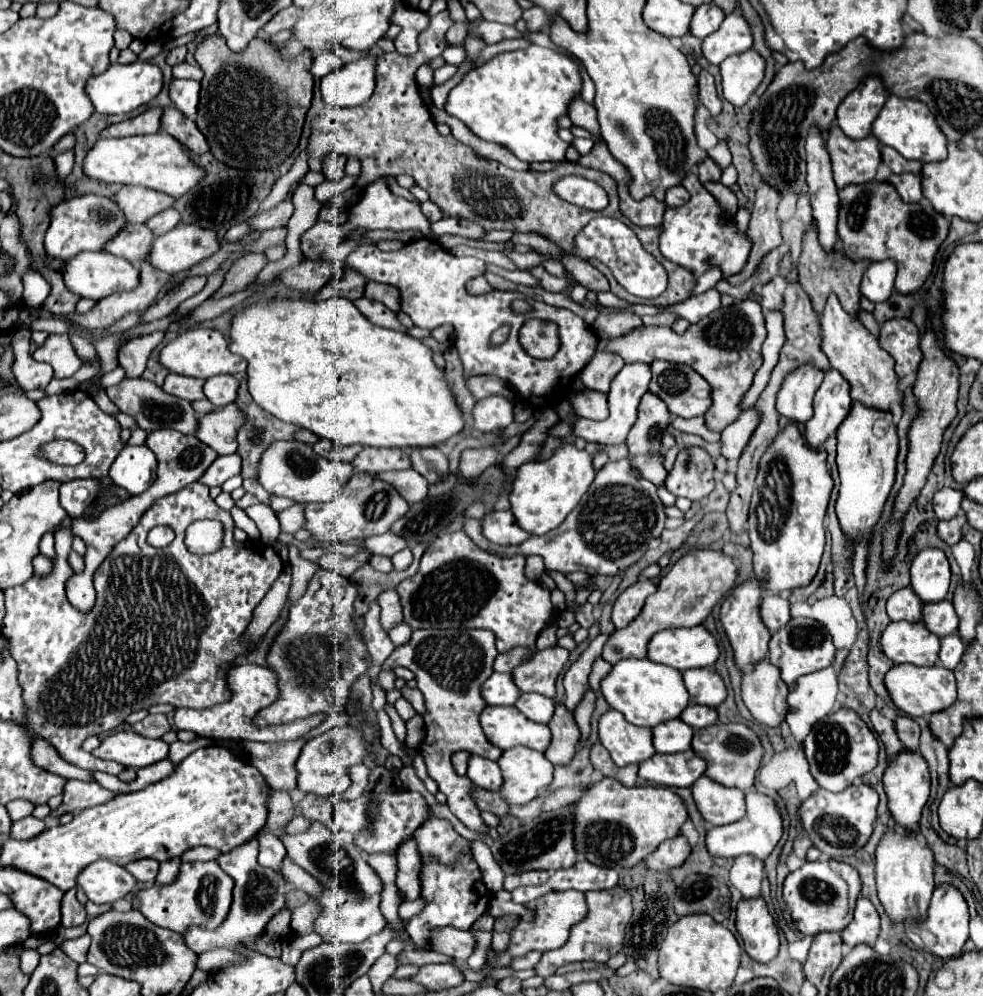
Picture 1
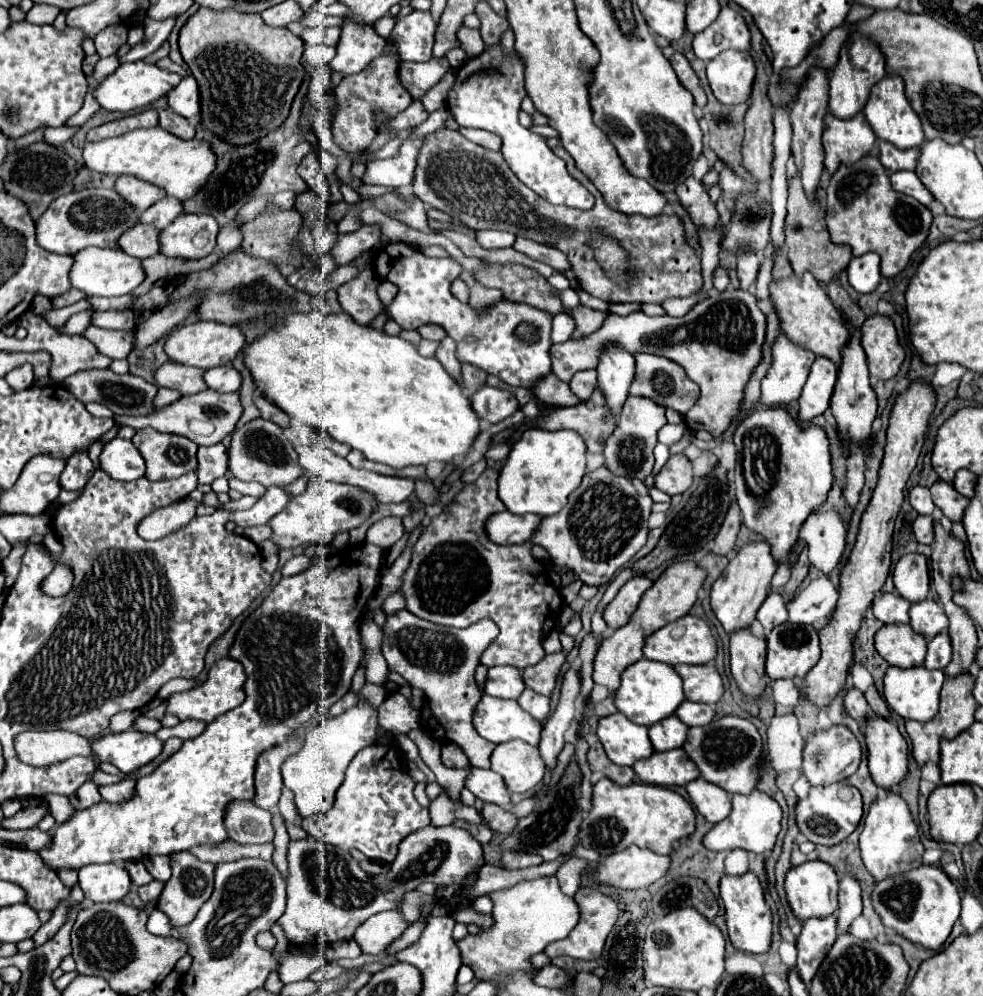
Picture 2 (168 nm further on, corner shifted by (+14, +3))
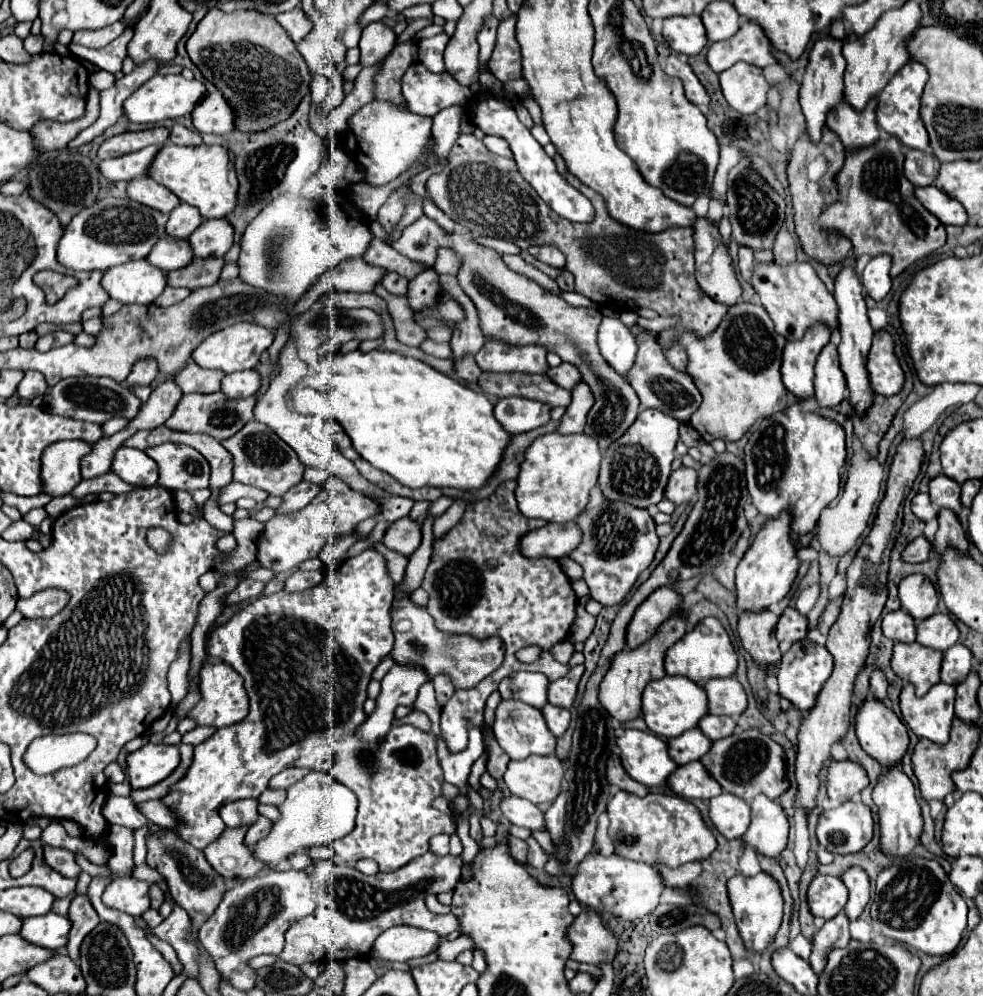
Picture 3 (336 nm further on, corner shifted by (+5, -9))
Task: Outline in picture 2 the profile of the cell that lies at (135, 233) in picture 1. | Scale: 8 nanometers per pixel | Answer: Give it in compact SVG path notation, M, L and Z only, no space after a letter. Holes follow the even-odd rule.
M137 224L137 228L131 228L129 232L125 232L125 236L121 236L119 248L143 260L161 252L159 236L161 230L155 228L153 224Z

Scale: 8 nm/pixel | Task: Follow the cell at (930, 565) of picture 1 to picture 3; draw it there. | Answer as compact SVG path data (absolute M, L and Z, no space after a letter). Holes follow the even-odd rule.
M910 574L900 582L900 602L914 620L924 620L936 612L938 594L924 574Z

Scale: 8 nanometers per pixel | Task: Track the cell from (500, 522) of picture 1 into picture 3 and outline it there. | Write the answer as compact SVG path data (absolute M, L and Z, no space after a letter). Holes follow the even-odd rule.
M550 522L542 528L536 528L534 532L528 532L520 540L522 554L526 558L554 558L560 560L568 556L578 544L580 544L582 532L578 530L576 522L566 522L566 524L556 524Z

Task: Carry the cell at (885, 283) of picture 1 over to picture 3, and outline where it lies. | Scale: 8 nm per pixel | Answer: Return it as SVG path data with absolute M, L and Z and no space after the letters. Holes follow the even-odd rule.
M886 254L876 256L866 264L866 268L864 268L862 276L860 276L862 286L866 288L868 296L874 298L876 302L880 302L892 288L892 282L890 282L890 276L888 276L890 264L892 264L890 256L886 256Z

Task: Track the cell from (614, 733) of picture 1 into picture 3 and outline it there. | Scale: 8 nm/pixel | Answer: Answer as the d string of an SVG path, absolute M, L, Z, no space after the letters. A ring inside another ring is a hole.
M626 730L618 740L622 750L622 766L644 786L662 786L666 778L678 768L668 756L666 742L642 730Z

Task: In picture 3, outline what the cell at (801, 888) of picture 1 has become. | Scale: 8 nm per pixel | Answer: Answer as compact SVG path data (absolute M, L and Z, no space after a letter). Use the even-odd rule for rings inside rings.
M816 876L808 888L808 906L812 916L830 920L844 910L848 888L836 876Z

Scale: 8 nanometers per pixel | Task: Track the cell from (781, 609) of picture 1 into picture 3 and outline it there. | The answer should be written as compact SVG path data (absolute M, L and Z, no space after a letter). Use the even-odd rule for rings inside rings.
M786 608L778 620L776 626L776 638L782 642L798 642L802 638L806 638L808 632L808 620L806 616L802 616L798 610L794 608Z

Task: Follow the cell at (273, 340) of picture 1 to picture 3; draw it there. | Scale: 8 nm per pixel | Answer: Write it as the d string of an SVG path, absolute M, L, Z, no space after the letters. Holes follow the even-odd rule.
M356 348L348 354L336 352L334 356L318 358L312 366L308 366L308 376L296 384L296 392L290 392L290 404L296 412L306 416L338 420L344 432L350 436L354 450L366 462L382 472L388 472L400 484L410 488L480 488L496 470L510 440L508 432L492 414L492 402L482 392L466 388L464 384L416 358L388 350L374 350L364 354L360 348Z

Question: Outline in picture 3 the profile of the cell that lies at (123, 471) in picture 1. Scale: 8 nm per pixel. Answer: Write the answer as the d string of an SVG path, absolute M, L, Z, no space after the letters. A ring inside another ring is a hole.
M118 448L112 462L112 472L118 474L124 482L140 488L148 488L158 482L156 462L136 448Z

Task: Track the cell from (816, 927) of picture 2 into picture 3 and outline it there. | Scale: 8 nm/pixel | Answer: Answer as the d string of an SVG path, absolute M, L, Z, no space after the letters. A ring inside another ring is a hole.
M844 912L828 920L820 932L816 934L812 942L812 954L810 954L810 966L814 968L816 974L820 974L826 966L828 952L834 948L844 948L850 942L850 932L848 932L848 918Z

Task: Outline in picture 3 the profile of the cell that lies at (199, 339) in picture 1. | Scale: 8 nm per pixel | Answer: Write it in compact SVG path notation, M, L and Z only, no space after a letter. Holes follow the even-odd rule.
M238 322L238 324L226 326L218 332L210 334L206 340L202 340L202 344L192 352L192 360L206 370L222 370L224 374L250 370L258 364L260 354L264 350L268 350L272 340L274 340L272 330L266 330L266 328L262 328L258 324L250 324L250 322Z

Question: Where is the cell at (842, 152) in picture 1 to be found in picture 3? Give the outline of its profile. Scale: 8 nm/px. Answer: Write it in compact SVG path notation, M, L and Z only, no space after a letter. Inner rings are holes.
M870 100L864 112L856 112L842 102L834 108L834 112L828 114L826 126L834 130L846 152L876 144L880 138L880 130L876 126L876 100Z

